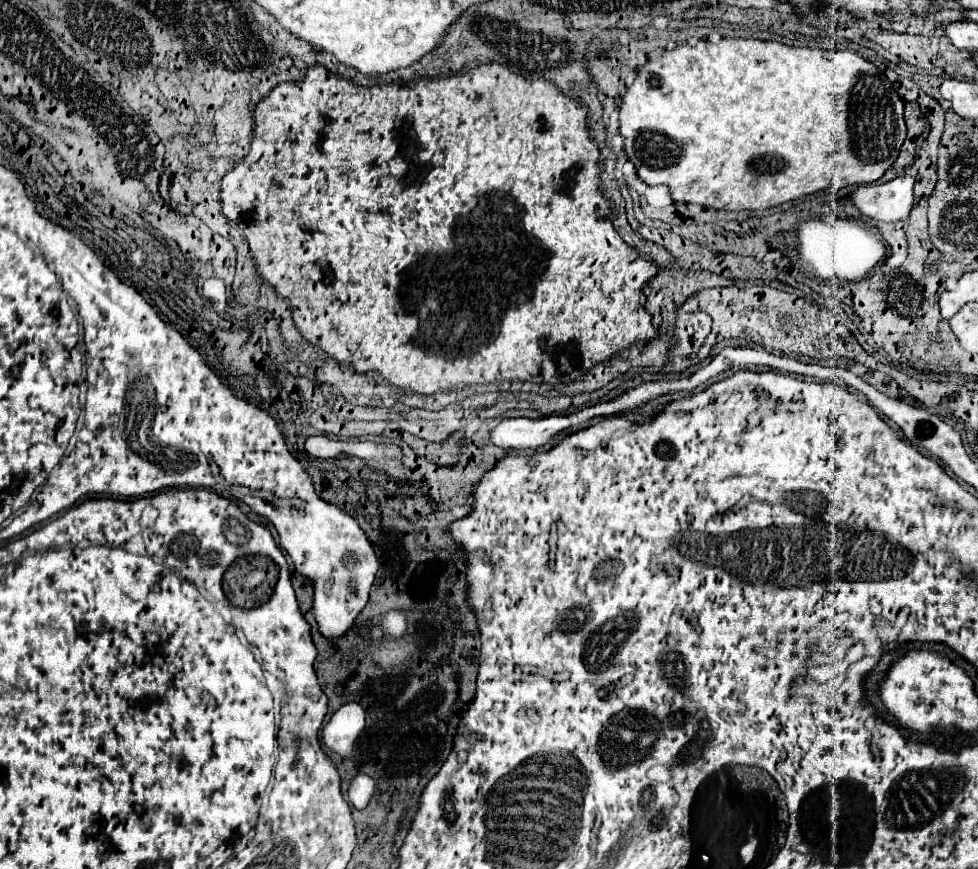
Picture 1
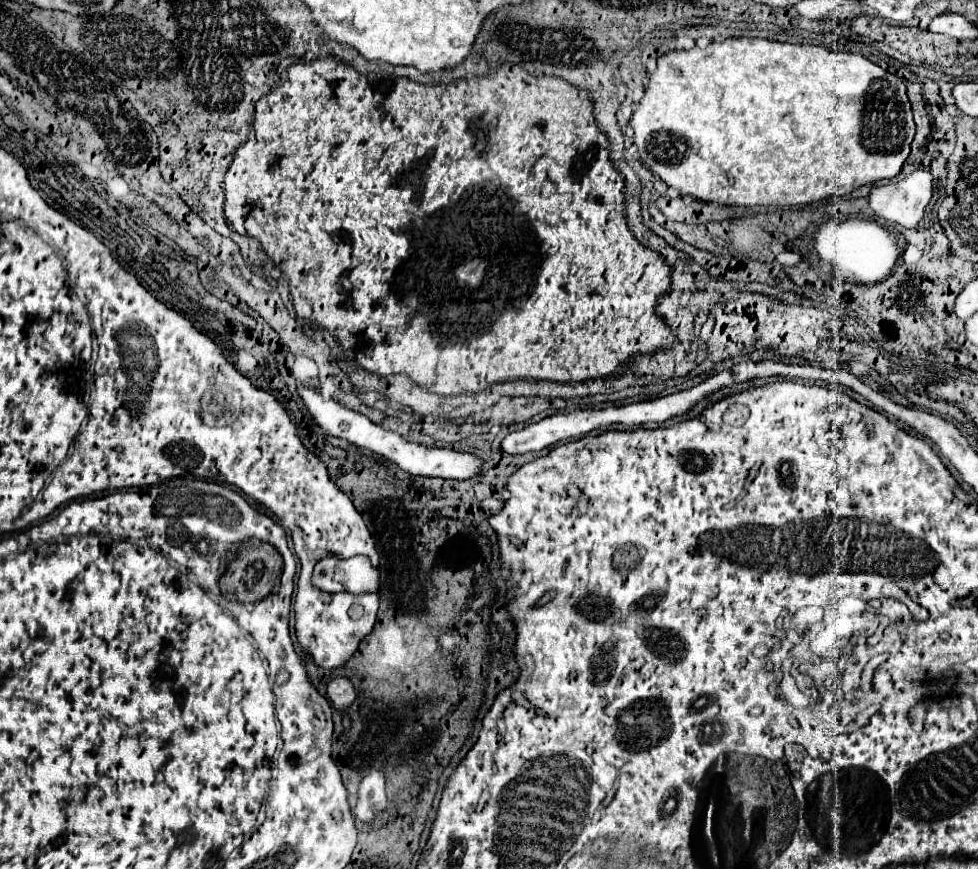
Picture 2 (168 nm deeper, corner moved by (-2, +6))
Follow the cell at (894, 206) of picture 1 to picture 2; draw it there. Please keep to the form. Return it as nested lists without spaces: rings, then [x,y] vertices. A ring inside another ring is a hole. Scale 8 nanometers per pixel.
[[[917,169],[901,181],[871,187],[869,207],[877,217],[883,217],[889,223],[917,227],[917,221],[923,219],[923,211],[931,201],[931,191],[931,173]]]

